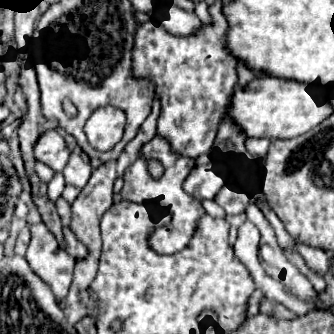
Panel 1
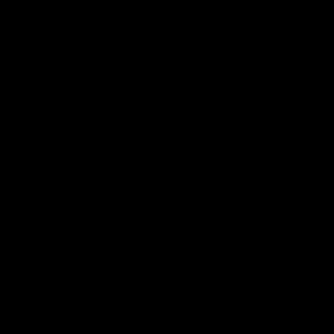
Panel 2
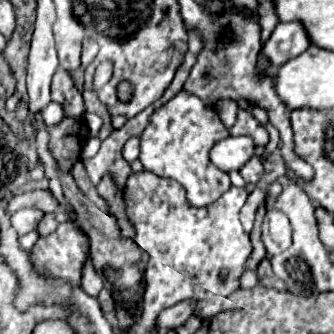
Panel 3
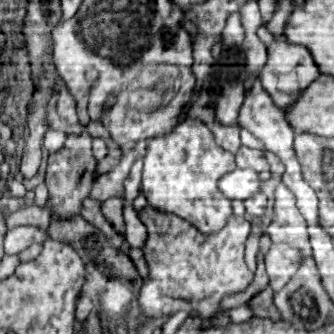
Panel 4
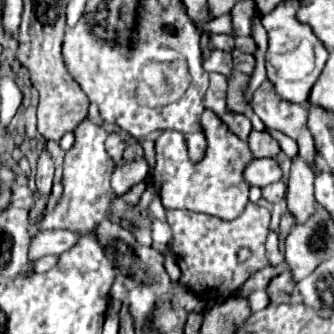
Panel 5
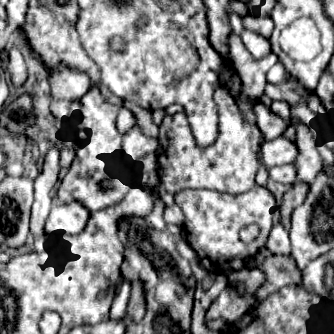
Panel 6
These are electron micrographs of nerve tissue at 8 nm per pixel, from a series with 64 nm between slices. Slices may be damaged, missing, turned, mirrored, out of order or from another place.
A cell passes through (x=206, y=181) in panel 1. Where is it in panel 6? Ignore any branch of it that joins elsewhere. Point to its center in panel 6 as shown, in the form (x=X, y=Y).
(x=274, y=152)

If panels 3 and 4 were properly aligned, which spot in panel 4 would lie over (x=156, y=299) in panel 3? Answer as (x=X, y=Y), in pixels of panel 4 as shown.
(x=142, y=320)

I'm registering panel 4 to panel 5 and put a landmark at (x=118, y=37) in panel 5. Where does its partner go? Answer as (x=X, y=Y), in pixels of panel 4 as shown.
(x=116, y=38)

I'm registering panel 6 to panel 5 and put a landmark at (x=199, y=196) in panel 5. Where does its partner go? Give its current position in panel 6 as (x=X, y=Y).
(x=205, y=175)

